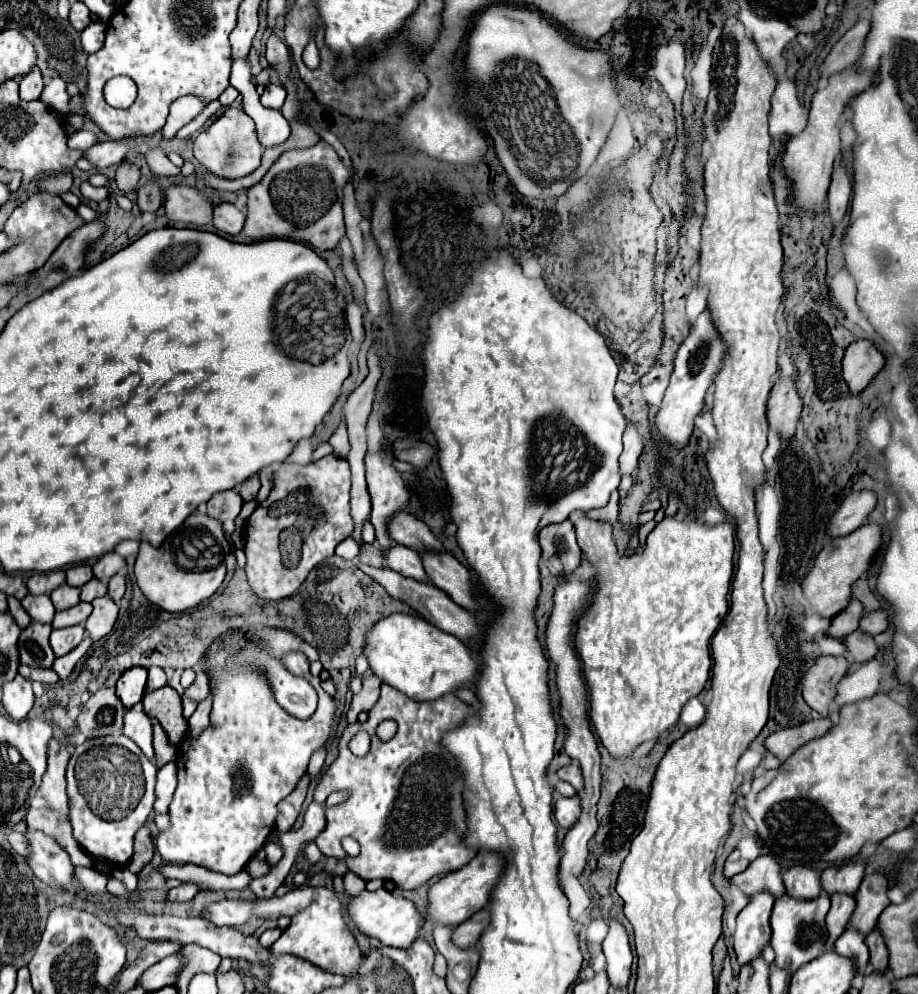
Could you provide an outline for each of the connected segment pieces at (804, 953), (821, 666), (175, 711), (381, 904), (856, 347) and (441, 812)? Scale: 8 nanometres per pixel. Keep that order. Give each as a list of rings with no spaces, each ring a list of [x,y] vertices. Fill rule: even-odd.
[[[824,892],[814,900],[796,900],[796,898],[790,898],[786,894],[776,900],[774,910],[772,910],[772,918],[770,918],[770,924],[772,924],[772,942],[770,944],[776,952],[774,964],[778,968],[792,974],[802,964],[818,958],[824,952],[824,944],[828,938],[824,918],[828,914],[828,908],[830,908],[830,898]]]
[[[820,656],[804,674],[802,696],[812,710],[822,716],[828,714],[828,706],[836,696],[836,684],[846,676],[848,668],[850,664],[842,656]]]
[[[164,686],[160,690],[146,692],[142,704],[146,714],[162,724],[170,744],[176,746],[186,732],[186,720],[182,718],[182,696],[174,688]]]
[[[378,888],[374,892],[364,890],[362,894],[352,896],[348,904],[348,916],[362,934],[378,938],[384,946],[394,946],[394,948],[408,948],[416,940],[418,928],[422,926],[422,916],[418,914],[416,906],[404,896],[394,896],[384,888]]]
[[[868,340],[850,344],[842,356],[842,378],[852,394],[862,392],[884,368],[884,356]]]
[[[382,684],[380,698],[374,704],[374,708],[368,712],[368,720],[364,724],[356,722],[352,726],[346,726],[346,730],[338,742],[336,760],[326,768],[326,772],[320,776],[320,780],[316,784],[314,802],[318,802],[318,804],[324,802],[324,794],[332,794],[336,790],[346,790],[350,794],[342,804],[326,808],[326,828],[314,840],[320,848],[320,852],[328,858],[344,860],[348,870],[358,874],[364,880],[374,880],[374,878],[392,880],[402,890],[414,890],[414,888],[422,886],[424,882],[428,882],[432,876],[448,874],[448,872],[458,870],[464,864],[468,864],[476,856],[476,850],[472,850],[464,844],[464,832],[466,832],[466,812],[462,806],[462,784],[464,782],[462,782],[460,770],[456,768],[456,760],[440,744],[440,736],[446,730],[460,726],[462,720],[472,712],[474,710],[466,702],[458,700],[454,694],[440,696],[440,700],[432,700],[432,702],[430,700],[414,702],[408,696],[404,696],[402,692]],[[388,718],[398,722],[398,732],[388,742],[382,742],[376,736],[376,728],[382,720],[388,720]],[[358,730],[366,730],[372,738],[370,752],[362,758],[354,756],[348,750],[348,742]],[[344,836],[352,836],[360,844],[360,854],[356,858],[348,856],[342,850],[340,840]]]

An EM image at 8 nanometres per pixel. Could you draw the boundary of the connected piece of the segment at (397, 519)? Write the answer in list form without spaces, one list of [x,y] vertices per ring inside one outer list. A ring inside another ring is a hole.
[[[396,512],[396,516],[392,516],[388,522],[388,534],[396,544],[404,544],[414,550],[444,552],[444,546],[430,532],[430,528],[408,512]]]

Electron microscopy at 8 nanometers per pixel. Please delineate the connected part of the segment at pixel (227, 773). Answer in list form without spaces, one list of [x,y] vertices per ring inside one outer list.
[[[236,630],[222,634],[208,646],[208,650],[200,658],[200,664],[208,668],[208,676],[212,678],[210,680],[210,688],[212,688],[210,726],[196,740],[180,746],[178,750],[178,758],[176,758],[178,788],[168,812],[172,826],[170,830],[160,832],[156,838],[156,848],[160,850],[164,862],[196,864],[196,866],[204,866],[208,870],[228,874],[228,876],[238,874],[248,864],[248,860],[264,846],[268,834],[274,830],[274,824],[276,824],[276,816],[278,816],[276,804],[294,790],[296,782],[302,778],[302,774],[308,768],[310,756],[320,746],[326,746],[332,734],[332,722],[334,722],[334,710],[336,710],[334,698],[322,690],[320,678],[314,678],[310,674],[308,658],[302,652],[288,652],[280,658],[282,666],[294,676],[308,680],[316,688],[318,710],[308,720],[300,720],[284,712],[282,706],[272,696],[268,678],[260,674],[256,666],[234,662],[238,654],[242,654],[248,646],[254,644],[254,640],[248,638],[248,632],[244,634],[244,638],[240,638],[240,642],[230,642],[236,636],[238,636]]]

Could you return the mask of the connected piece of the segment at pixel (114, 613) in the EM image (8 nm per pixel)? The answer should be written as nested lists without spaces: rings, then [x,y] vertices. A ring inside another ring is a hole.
[[[110,596],[96,598],[92,606],[94,606],[94,612],[86,622],[86,632],[92,640],[100,640],[114,628],[114,622],[118,618],[118,606],[112,602]]]

